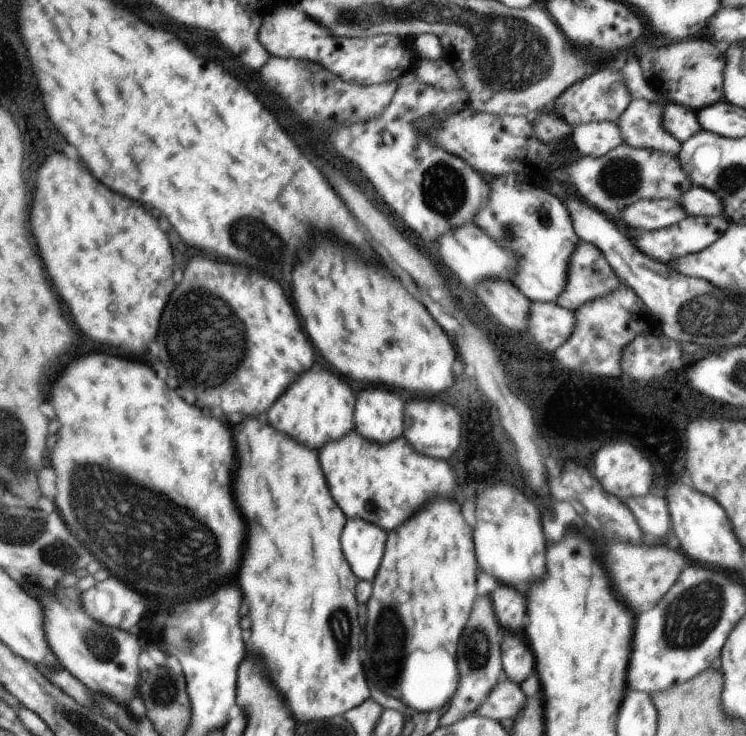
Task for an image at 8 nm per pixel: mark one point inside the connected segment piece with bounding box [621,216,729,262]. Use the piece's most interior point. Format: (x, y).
(692, 234)

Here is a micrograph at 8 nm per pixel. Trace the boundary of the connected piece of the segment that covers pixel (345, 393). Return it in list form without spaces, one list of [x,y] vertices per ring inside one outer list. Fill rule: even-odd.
[[[309,368],[283,392],[279,400],[271,406],[271,412],[267,412],[267,422],[275,424],[279,432],[287,432],[293,440],[299,440],[299,444],[307,444],[309,448],[319,448],[329,440],[338,439],[346,435],[347,431],[353,428],[354,414],[353,404],[355,398],[349,390],[349,386],[335,374],[331,374],[325,368]]]

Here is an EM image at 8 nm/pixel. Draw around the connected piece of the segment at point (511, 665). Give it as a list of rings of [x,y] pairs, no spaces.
[[[503,631],[502,642],[502,671],[507,679],[519,684],[525,680],[526,674],[533,670],[533,654],[525,646],[517,632]]]

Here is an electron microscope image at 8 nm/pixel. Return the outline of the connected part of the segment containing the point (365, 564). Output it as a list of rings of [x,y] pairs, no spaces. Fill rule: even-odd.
[[[347,520],[341,530],[341,550],[345,552],[347,540],[347,560],[351,560],[351,568],[355,568],[355,576],[359,580],[371,582],[381,566],[382,555],[385,554],[385,532],[383,528],[371,521]]]

